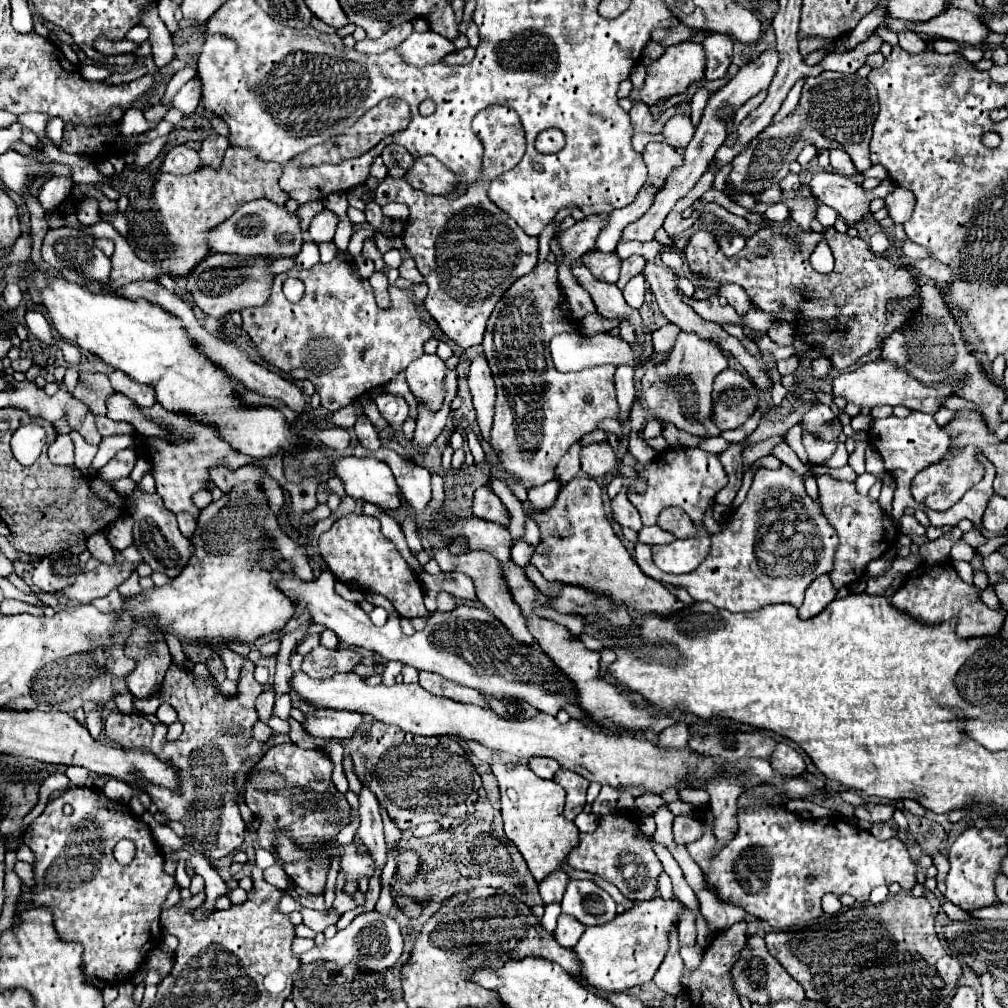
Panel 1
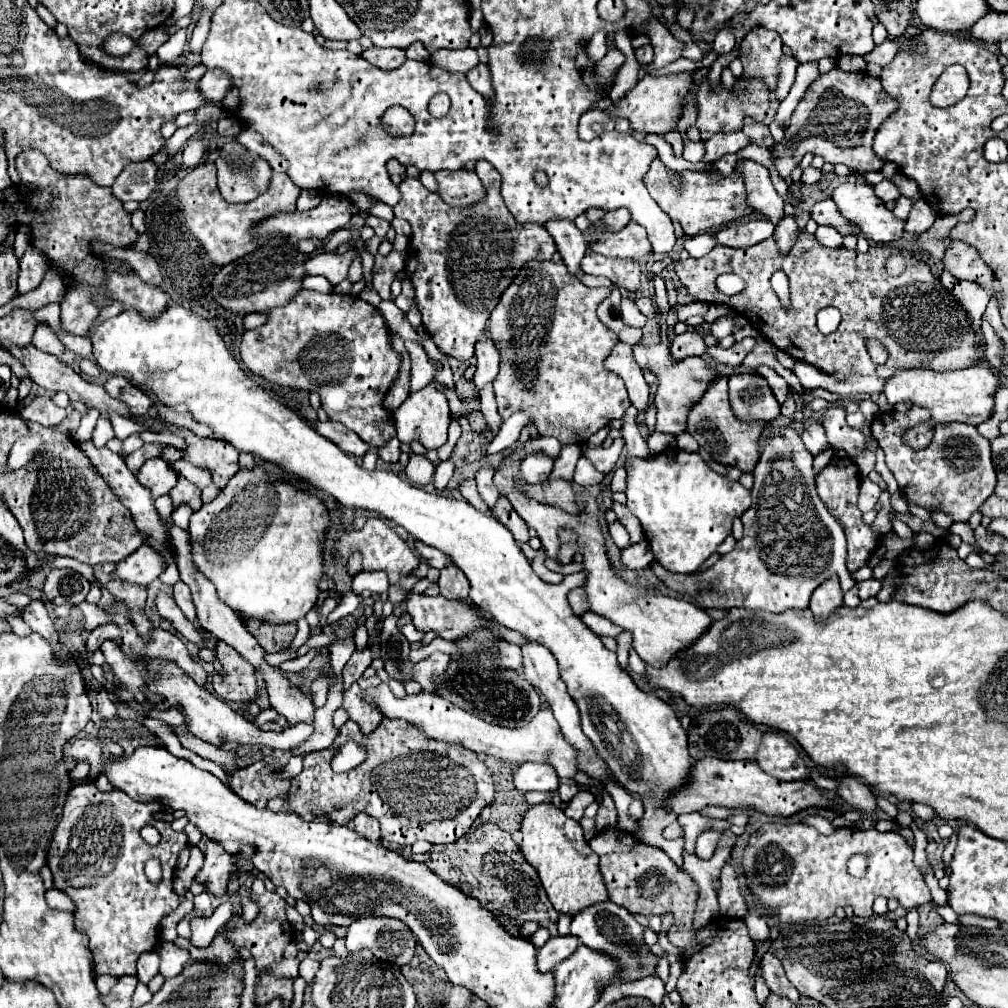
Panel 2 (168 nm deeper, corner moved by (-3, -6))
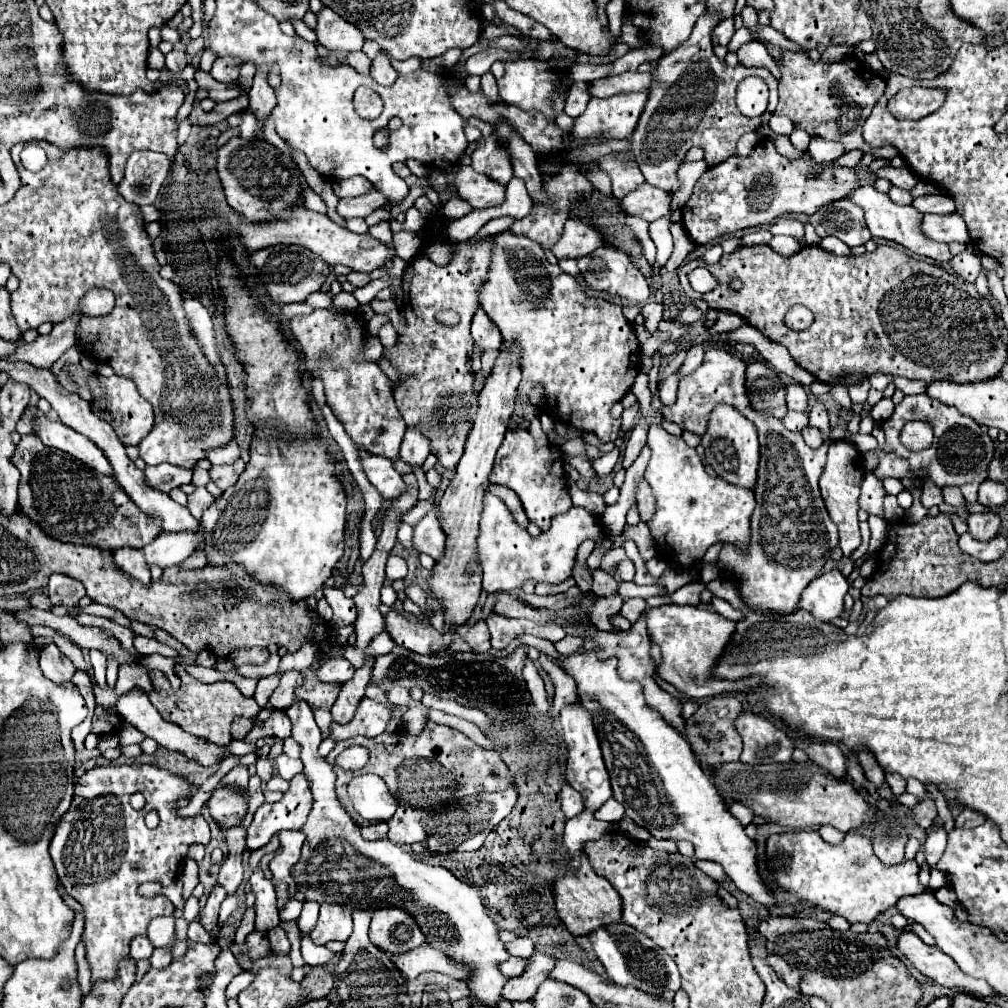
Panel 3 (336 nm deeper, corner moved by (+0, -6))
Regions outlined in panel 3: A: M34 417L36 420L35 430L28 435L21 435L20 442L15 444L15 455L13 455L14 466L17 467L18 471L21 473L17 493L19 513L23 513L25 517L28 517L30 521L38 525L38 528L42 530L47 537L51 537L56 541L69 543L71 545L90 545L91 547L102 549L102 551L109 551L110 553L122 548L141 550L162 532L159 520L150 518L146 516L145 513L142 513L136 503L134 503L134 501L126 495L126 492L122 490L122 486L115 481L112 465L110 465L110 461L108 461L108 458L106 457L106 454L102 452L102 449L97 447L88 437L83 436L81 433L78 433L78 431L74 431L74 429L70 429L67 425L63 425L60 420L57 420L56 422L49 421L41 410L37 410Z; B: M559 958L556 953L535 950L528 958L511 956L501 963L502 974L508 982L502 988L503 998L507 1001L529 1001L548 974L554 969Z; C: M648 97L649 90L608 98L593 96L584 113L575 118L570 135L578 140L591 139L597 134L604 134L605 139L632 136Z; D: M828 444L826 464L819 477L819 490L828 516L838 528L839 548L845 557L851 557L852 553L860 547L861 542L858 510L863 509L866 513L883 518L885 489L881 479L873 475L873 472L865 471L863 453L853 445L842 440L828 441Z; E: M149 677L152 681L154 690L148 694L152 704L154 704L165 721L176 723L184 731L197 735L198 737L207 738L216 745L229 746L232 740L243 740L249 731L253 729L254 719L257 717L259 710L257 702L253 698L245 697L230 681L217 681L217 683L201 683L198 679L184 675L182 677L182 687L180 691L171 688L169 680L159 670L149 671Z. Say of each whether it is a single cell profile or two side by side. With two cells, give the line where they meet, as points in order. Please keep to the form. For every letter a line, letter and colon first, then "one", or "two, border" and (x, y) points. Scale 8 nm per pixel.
A: two, border (32, 433), (48, 446), (60, 448), (95, 471), (113, 478)
B: two, border (527, 958), (524, 970), (520, 974), (508, 978)
C: one
D: two, border (865, 471), (857, 498), (859, 508)
E: two, border (253, 719), (246, 717), (236, 718), (230, 726), (230, 734), (233, 739)

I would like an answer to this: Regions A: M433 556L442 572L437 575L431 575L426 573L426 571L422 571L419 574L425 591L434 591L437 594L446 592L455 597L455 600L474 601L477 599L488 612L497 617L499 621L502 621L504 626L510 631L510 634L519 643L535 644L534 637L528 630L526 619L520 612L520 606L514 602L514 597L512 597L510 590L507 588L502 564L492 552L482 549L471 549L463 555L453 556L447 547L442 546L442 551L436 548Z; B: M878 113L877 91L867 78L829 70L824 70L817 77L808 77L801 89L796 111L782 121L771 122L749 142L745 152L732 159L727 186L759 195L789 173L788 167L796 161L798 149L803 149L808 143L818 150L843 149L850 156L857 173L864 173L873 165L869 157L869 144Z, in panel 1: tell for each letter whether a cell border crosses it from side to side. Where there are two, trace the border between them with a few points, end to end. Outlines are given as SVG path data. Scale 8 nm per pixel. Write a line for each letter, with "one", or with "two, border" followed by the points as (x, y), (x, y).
A: two, border (442, 572), (453, 570), (464, 573), (472, 581), (477, 598)
B: one

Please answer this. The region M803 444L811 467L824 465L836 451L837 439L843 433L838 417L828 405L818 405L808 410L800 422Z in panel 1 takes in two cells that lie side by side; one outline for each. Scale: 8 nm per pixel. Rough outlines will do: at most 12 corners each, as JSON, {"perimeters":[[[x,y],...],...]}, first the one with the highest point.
{"perimeters":[[[820,402],[803,415],[800,425],[821,441],[843,433],[836,413]],[[803,430],[803,444],[811,467],[834,455],[837,441],[816,440]]]}

